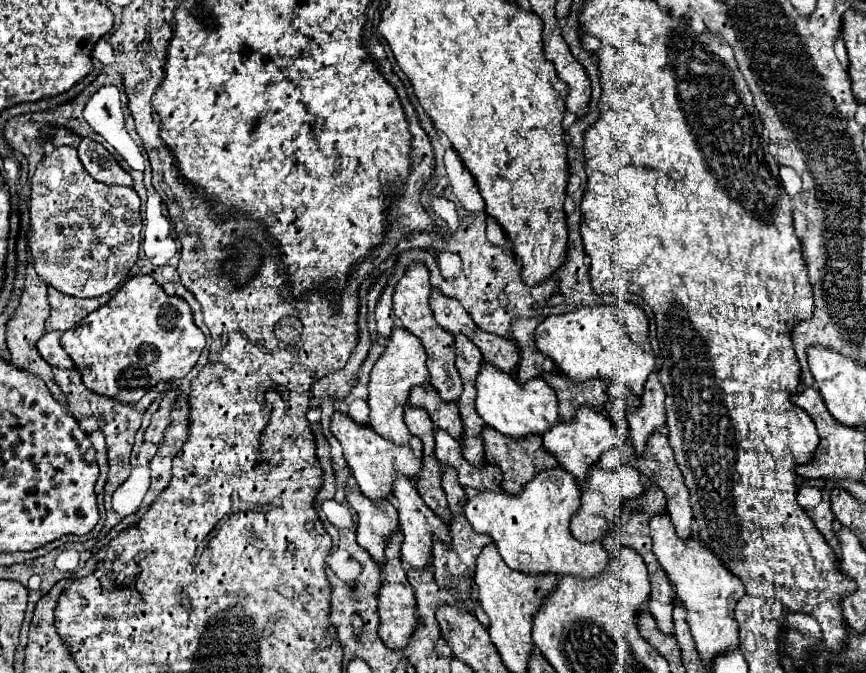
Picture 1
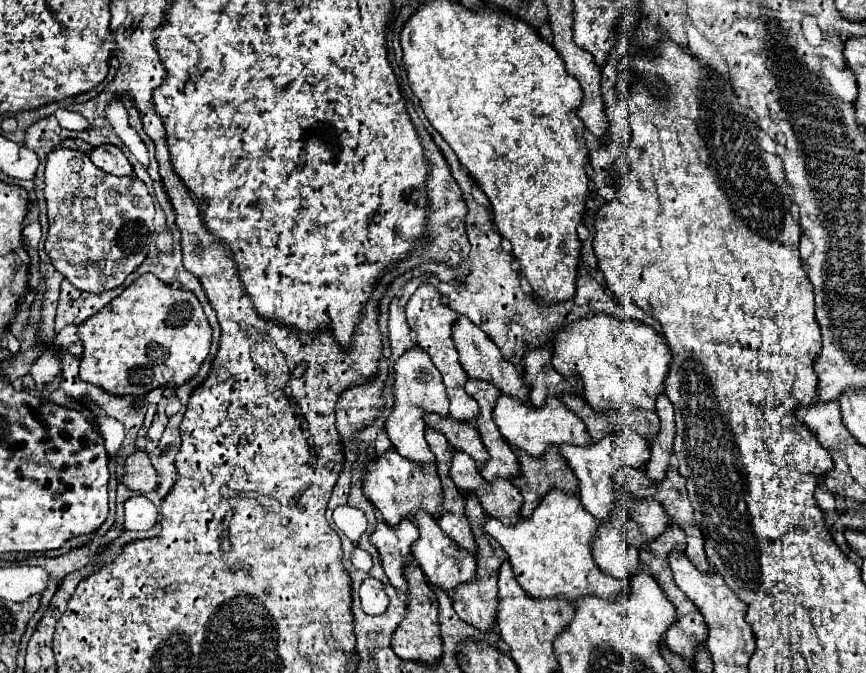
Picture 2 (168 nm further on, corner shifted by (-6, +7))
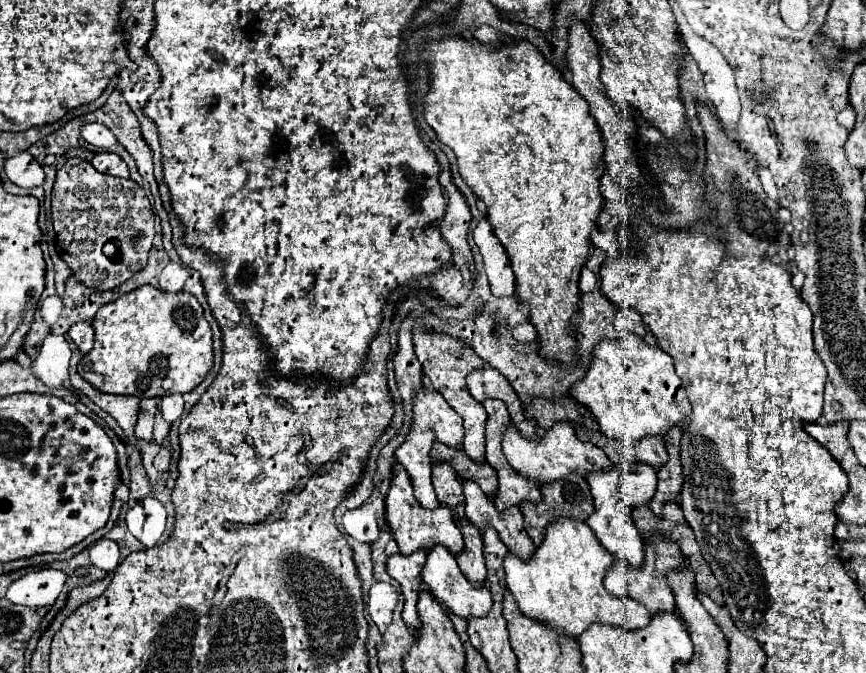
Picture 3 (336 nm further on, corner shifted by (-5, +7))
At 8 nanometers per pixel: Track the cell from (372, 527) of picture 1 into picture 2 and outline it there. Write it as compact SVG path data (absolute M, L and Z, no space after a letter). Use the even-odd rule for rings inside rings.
M402 520L394 528L388 526L386 522L378 522L376 532L370 536L370 542L380 552L382 568L390 584L400 594L408 594L402 570L406 568L406 558L410 558L410 546L414 544L414 540L418 540L418 528L410 520Z

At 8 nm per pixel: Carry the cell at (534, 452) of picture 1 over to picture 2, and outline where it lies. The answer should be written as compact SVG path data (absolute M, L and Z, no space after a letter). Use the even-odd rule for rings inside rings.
M516 450L516 456L520 460L520 476L512 478L514 486L518 486L524 506L522 516L530 518L534 512L534 506L542 502L546 492L550 490L562 490L566 494L578 496L578 478L574 478L574 472L570 470L568 462L562 458L562 452L550 450L544 458L532 458L520 450Z

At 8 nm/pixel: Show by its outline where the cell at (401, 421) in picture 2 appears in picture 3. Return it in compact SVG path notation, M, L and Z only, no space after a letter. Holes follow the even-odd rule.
M419 388L413 396L413 422L409 428L409 434L405 436L405 442L395 450L395 458L399 464L409 472L413 488L415 488L415 498L421 502L425 508L437 506L437 496L433 492L431 484L431 462L429 462L429 450L435 440L447 444L447 446L461 446L463 438L463 426L461 426L461 416L451 410L451 406L445 402L445 398L437 390L429 388Z

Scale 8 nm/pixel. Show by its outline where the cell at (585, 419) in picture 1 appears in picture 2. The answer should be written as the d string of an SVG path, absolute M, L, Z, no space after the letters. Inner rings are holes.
M624 432L624 434L610 434L600 442L594 442L592 446L560 446L560 452L568 460L572 472L580 480L580 502L582 506L598 520L598 522L610 522L614 500L616 500L616 484L614 476L618 470L624 468L638 468L646 470L646 462L650 460L650 448L648 442L638 436L636 432Z

